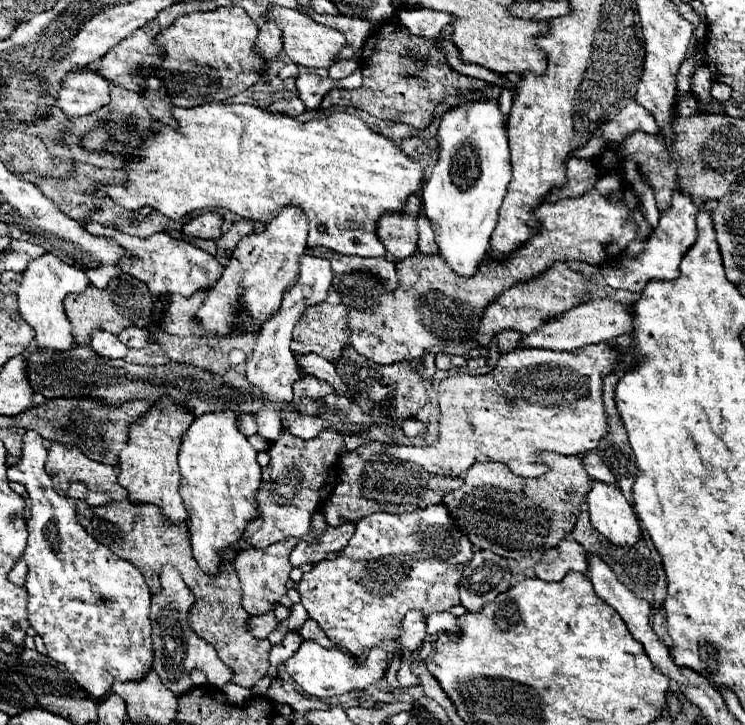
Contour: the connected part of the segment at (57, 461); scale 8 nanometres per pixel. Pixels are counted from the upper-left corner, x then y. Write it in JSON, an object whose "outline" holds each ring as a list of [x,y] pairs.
{"outline":[[[52,442],[48,448],[45,470],[50,475],[54,488],[68,488],[72,482],[86,482],[86,504],[88,506],[104,506],[108,502],[128,502],[128,490],[118,484],[118,466],[106,466],[84,456],[76,446],[68,446],[62,442]]]}

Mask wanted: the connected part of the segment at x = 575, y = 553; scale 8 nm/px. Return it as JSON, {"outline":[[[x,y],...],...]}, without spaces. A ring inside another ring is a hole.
{"outline":[[[564,538],[556,548],[544,552],[542,560],[536,564],[536,576],[554,582],[562,580],[568,570],[586,572],[586,566],[586,550],[576,540]]]}

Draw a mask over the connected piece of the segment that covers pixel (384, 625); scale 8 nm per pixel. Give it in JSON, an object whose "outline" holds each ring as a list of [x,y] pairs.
{"outline":[[[444,504],[396,516],[376,512],[356,522],[356,534],[334,560],[324,558],[322,562],[314,564],[312,572],[302,576],[298,592],[308,616],[320,624],[326,636],[358,658],[368,654],[372,646],[384,640],[394,640],[408,610],[416,608],[428,616],[432,612],[448,612],[452,606],[458,606],[458,582],[472,556],[474,552],[470,540],[450,522],[450,514]]]}

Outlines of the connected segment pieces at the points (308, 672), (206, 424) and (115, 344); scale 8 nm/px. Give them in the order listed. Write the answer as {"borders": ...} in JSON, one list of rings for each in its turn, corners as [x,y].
{"borders":[[[[304,640],[300,644],[300,648],[296,650],[294,656],[290,656],[286,662],[286,672],[290,674],[290,678],[310,696],[316,696],[316,698],[328,698],[328,696],[340,696],[344,692],[350,692],[350,690],[364,690],[366,686],[378,682],[388,664],[386,664],[386,656],[384,656],[384,650],[382,648],[372,648],[368,658],[364,662],[358,662],[356,658],[350,658],[346,656],[344,652],[336,650],[336,648],[324,648],[320,646],[318,642],[314,640]]],[[[232,410],[206,412],[196,416],[186,428],[178,464],[180,464],[180,496],[188,510],[192,550],[196,562],[208,574],[220,566],[220,552],[226,546],[236,546],[244,526],[256,516],[256,490],[260,486],[262,468],[256,462],[256,450],[238,428],[238,416]]],[[[94,330],[92,336],[90,336],[90,348],[104,356],[104,358],[124,358],[128,348],[118,340],[118,336],[114,336],[112,332],[106,332],[106,330]]]]}

